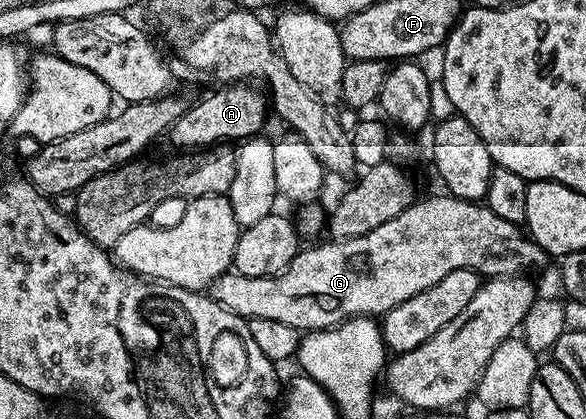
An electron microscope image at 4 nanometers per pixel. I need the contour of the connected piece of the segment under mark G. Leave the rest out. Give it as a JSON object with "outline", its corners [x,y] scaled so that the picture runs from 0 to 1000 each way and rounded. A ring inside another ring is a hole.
{"outline":[[[756,465],[712,475],[703,494],[686,501],[679,520],[666,520],[659,539],[645,539],[645,549],[631,549],[631,558],[589,573],[561,570],[560,582],[546,582],[541,592],[520,589],[502,625],[488,635],[488,644],[466,659],[427,663],[401,644],[381,649],[363,671],[358,704],[381,735],[403,754],[415,754],[422,766],[462,759],[466,768],[488,768],[488,778],[514,788],[560,785],[608,757],[654,757],[672,730],[693,721],[693,711],[706,711],[706,702],[754,673],[768,644],[807,640],[821,661],[845,663],[901,654],[906,640],[922,640],[928,628],[937,628],[935,604],[910,578],[887,535],[853,520],[826,482]]]}

